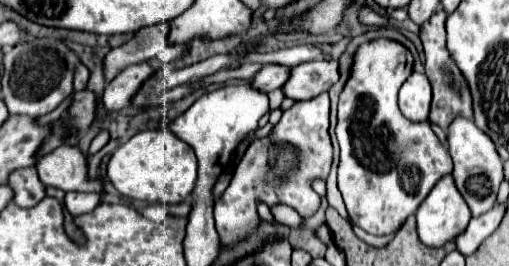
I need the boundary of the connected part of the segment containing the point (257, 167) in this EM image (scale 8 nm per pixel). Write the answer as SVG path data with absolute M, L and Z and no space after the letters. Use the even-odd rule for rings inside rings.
M322 92L312 100L296 102L292 108L288 108L266 138L268 142L264 146L248 146L248 154L240 160L230 186L214 204L216 230L224 244L234 244L258 226L260 218L256 212L256 200L264 200L268 206L288 204L302 218L312 216L318 210L320 196L312 190L311 183L313 179L326 178L330 172L332 142L328 136L328 116L330 100L328 92ZM258 148L262 148L262 152L258 152ZM262 154L266 158L262 158Z

